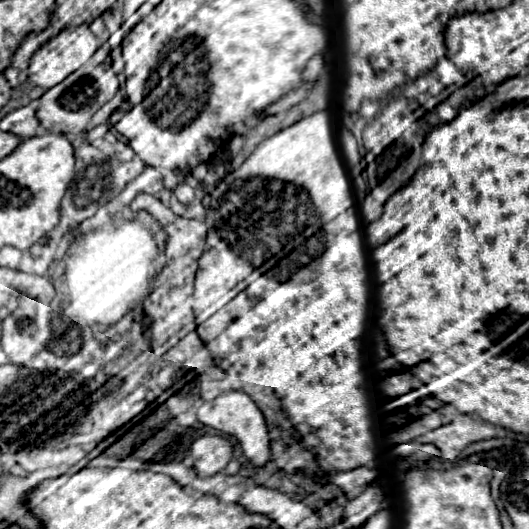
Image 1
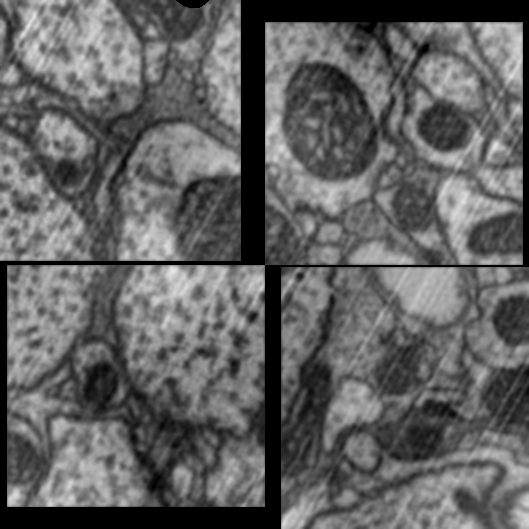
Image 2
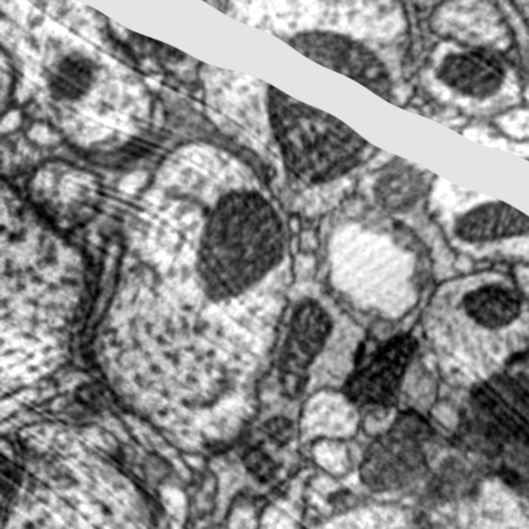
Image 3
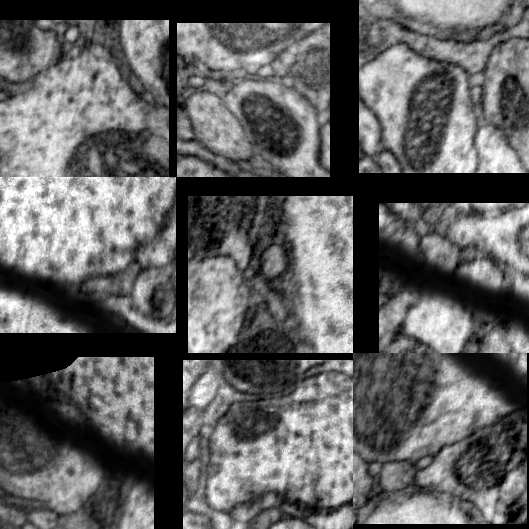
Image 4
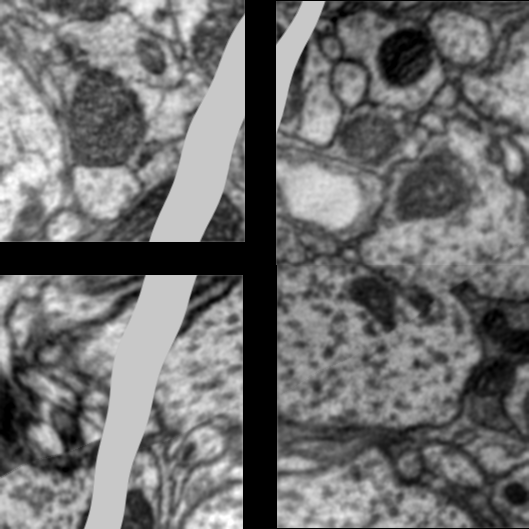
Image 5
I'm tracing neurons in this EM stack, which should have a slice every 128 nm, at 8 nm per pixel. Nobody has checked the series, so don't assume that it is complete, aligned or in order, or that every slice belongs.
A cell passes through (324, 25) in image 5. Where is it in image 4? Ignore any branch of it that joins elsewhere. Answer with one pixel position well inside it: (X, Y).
(367, 168)

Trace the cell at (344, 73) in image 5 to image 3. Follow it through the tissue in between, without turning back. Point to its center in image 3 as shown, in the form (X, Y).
(520, 123)

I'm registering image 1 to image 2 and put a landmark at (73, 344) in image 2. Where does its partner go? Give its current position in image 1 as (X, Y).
(411, 367)

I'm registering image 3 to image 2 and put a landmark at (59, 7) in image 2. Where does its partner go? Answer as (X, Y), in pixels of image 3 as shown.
(64, 55)

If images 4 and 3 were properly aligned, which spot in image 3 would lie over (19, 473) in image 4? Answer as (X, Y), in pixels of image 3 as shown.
(101, 60)

